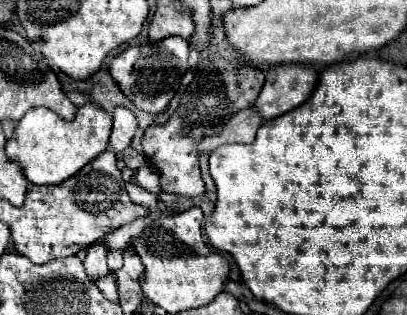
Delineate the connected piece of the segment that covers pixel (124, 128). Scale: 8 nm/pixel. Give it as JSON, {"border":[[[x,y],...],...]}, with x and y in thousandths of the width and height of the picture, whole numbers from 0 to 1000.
{"border":[[[287,343],[278,356],[278,419],[273,419],[273,476],[283,489],[297,489],[307,470],[317,470],[327,432],[332,432],[332,413],[337,413],[337,375],[322,349],[312,343]]]}

